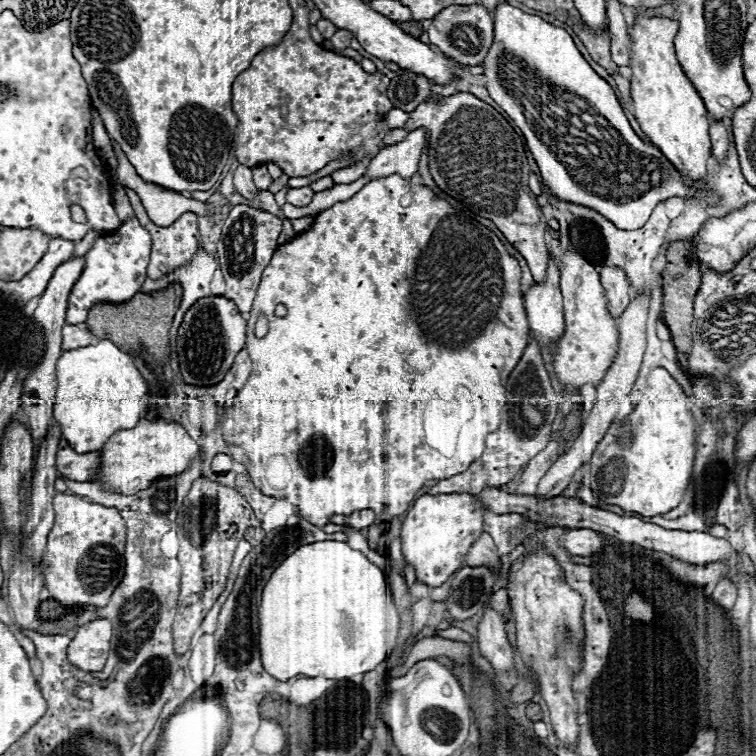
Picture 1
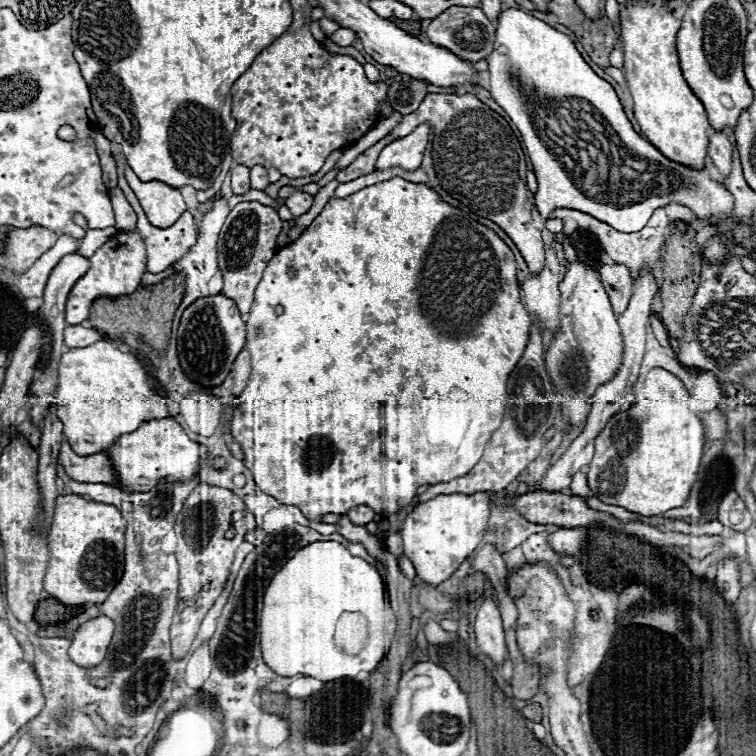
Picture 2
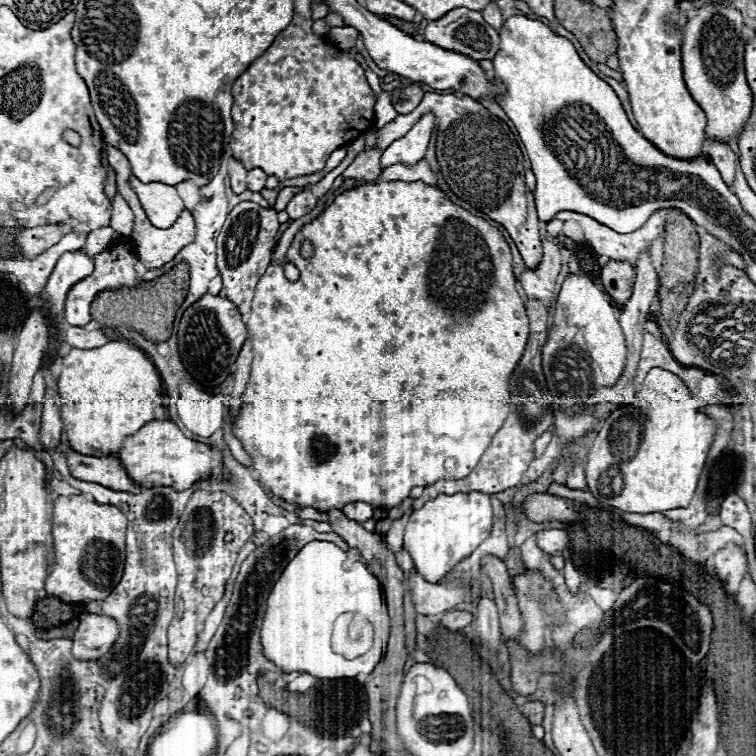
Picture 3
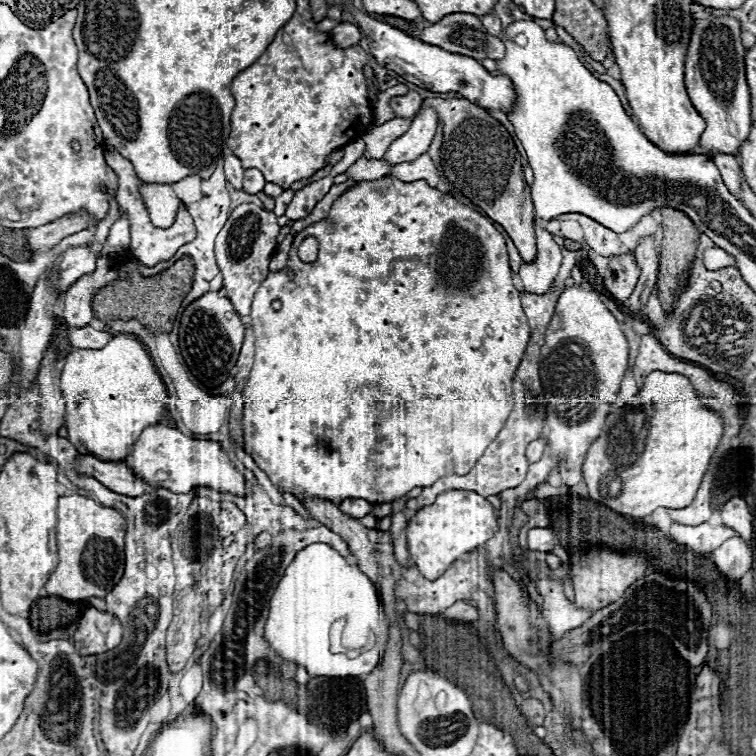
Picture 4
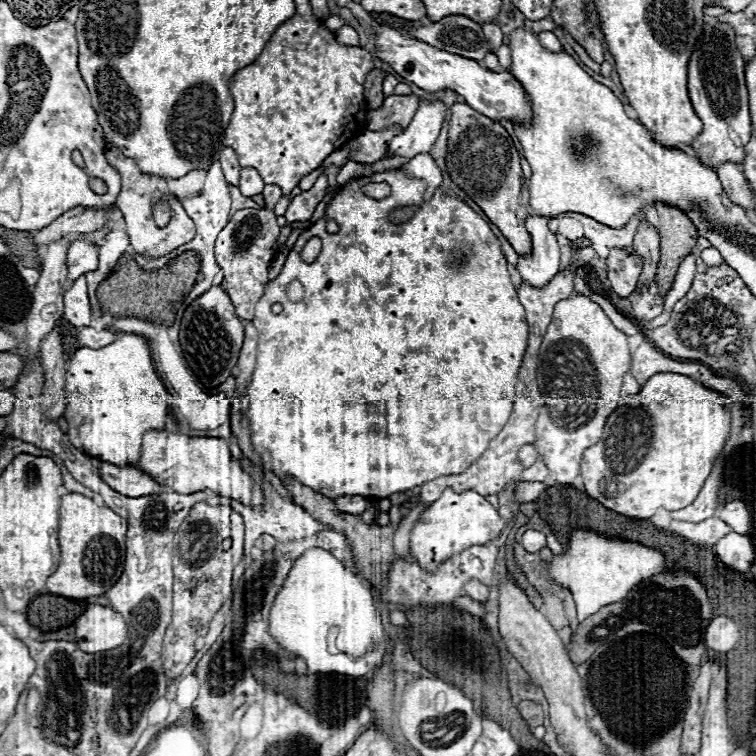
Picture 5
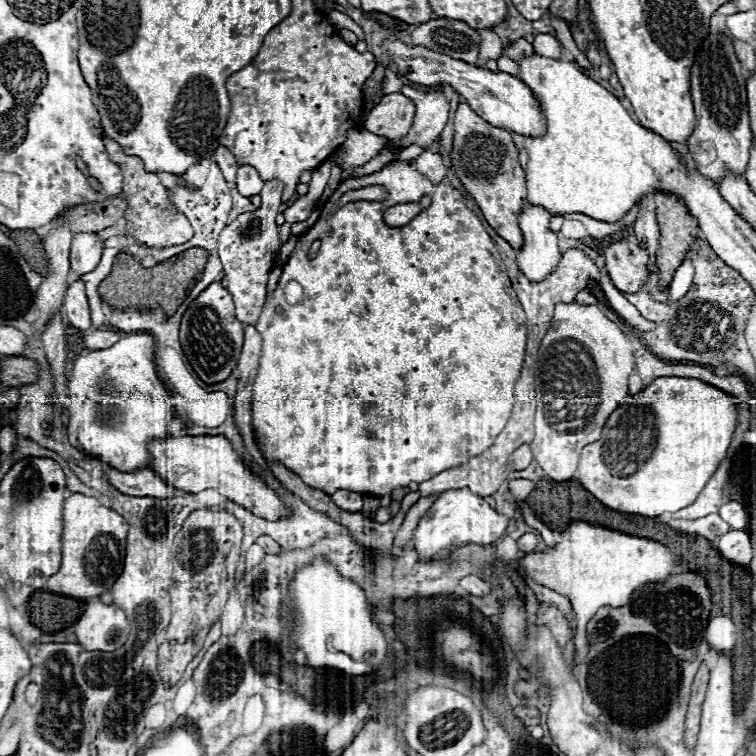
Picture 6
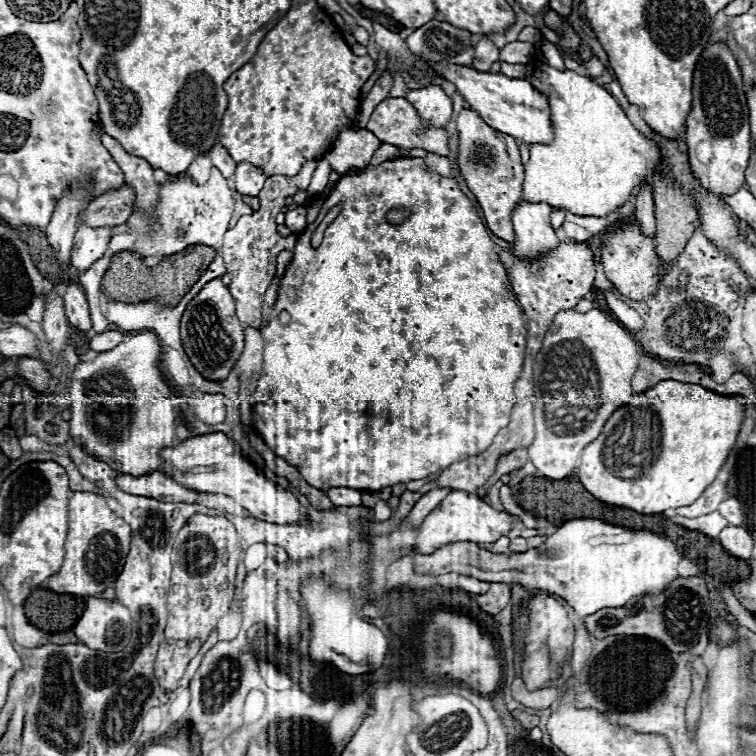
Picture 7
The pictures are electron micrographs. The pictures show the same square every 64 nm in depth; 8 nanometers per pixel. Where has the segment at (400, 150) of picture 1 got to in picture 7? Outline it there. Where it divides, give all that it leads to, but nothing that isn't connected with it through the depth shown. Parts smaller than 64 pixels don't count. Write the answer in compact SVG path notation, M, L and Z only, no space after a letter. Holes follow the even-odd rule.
M438 84L408 92L408 102L418 110L420 118L434 128L444 128L452 118L452 100Z

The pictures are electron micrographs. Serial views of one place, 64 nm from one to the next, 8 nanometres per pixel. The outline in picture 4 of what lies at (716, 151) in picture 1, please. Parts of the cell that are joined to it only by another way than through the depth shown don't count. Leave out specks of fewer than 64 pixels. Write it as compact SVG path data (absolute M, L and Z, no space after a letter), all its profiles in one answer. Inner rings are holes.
M718 154L718 156L714 158L714 164L718 166L726 188L728 188L738 200L742 200L742 196L740 196L740 192L742 192L742 178L740 178L740 174L742 174L742 170L740 170L738 160L736 160L734 156L728 156L728 154Z

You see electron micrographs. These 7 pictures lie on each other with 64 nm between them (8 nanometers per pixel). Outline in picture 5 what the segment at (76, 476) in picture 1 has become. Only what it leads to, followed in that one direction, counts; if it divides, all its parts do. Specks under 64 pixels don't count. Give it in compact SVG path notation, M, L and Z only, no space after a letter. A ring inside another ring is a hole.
M102 462L100 464L100 476L112 490L116 490L116 492L120 492L124 496L130 496L130 498L160 494L160 492L166 490L152 476L148 476L146 472L142 472L138 468L132 468L132 466L118 468L114 464Z

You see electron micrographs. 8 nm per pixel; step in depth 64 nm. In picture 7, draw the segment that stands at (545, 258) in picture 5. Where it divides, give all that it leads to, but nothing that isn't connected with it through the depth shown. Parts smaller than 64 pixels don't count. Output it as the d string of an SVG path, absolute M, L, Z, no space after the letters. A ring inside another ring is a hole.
M526 200L514 208L512 224L516 240L512 248L516 256L534 260L556 248L558 238L550 226L550 212L552 208L548 204L532 204Z

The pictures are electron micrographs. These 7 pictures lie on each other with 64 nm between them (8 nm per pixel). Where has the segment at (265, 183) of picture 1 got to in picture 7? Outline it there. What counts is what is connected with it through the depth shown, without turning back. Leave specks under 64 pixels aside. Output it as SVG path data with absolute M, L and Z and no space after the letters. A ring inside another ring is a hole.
M238 162L234 172L234 186L242 196L258 196L266 178L268 176L264 176L264 172L260 172L260 168L254 164Z

